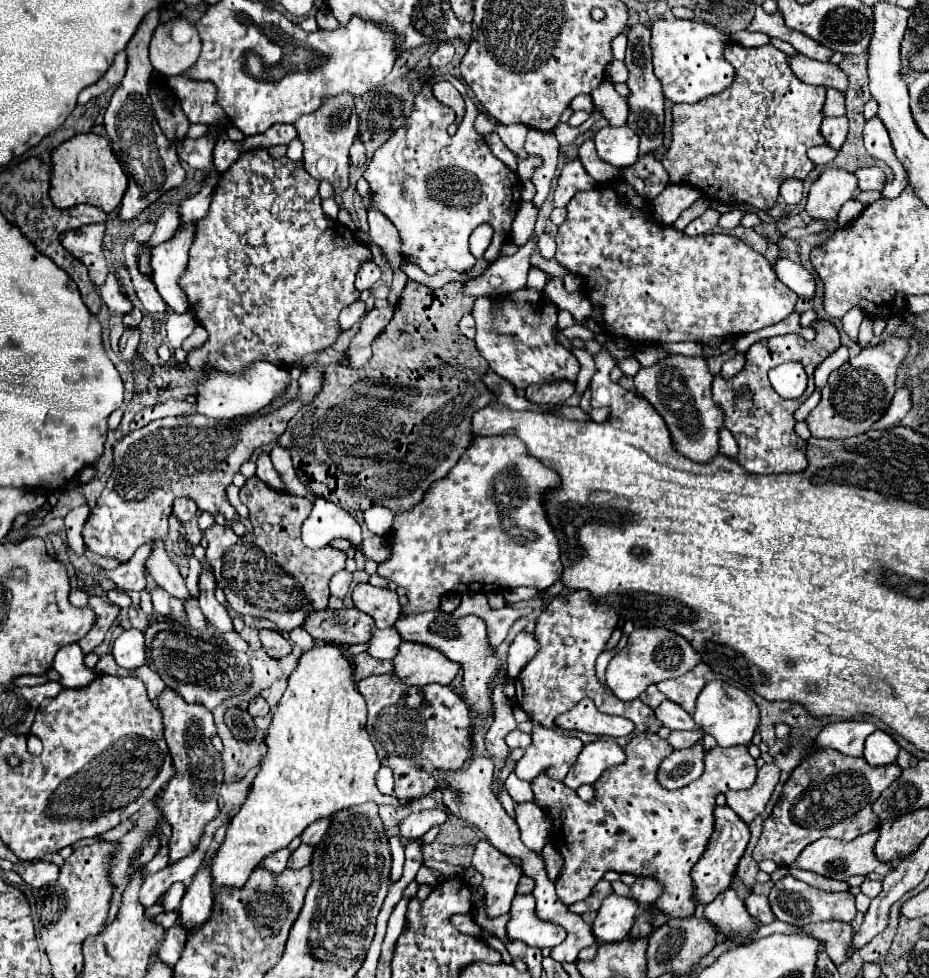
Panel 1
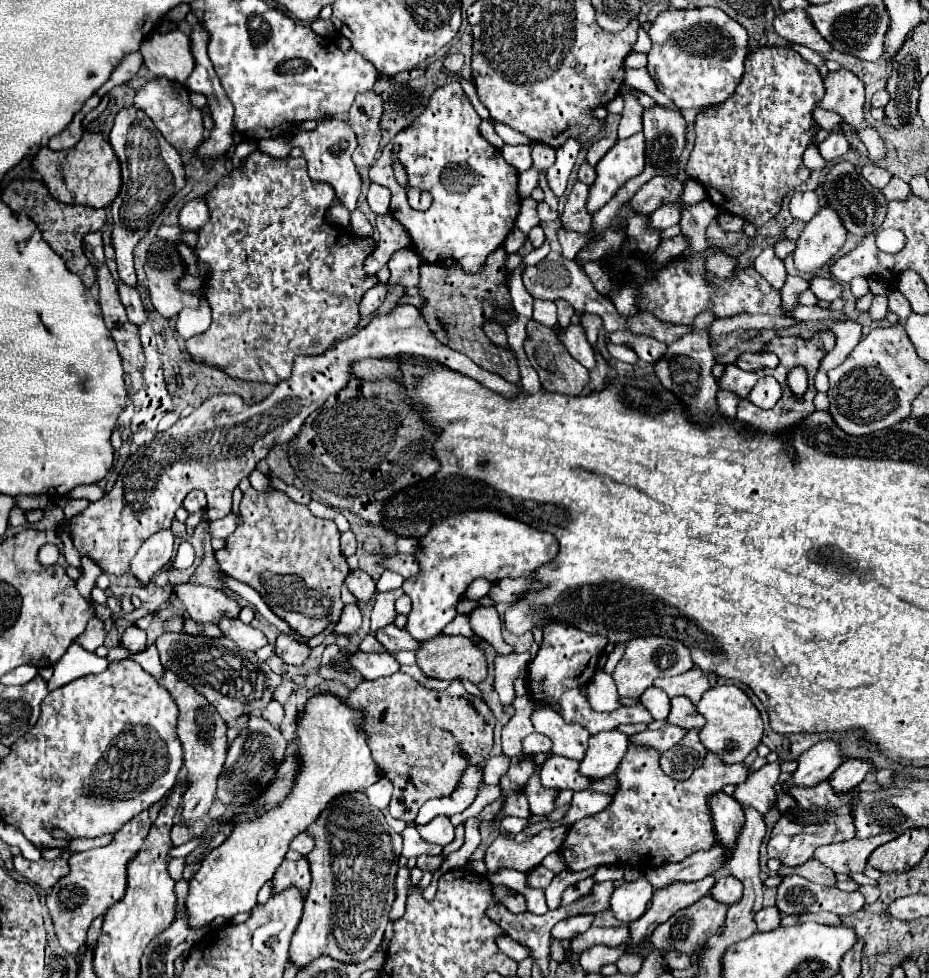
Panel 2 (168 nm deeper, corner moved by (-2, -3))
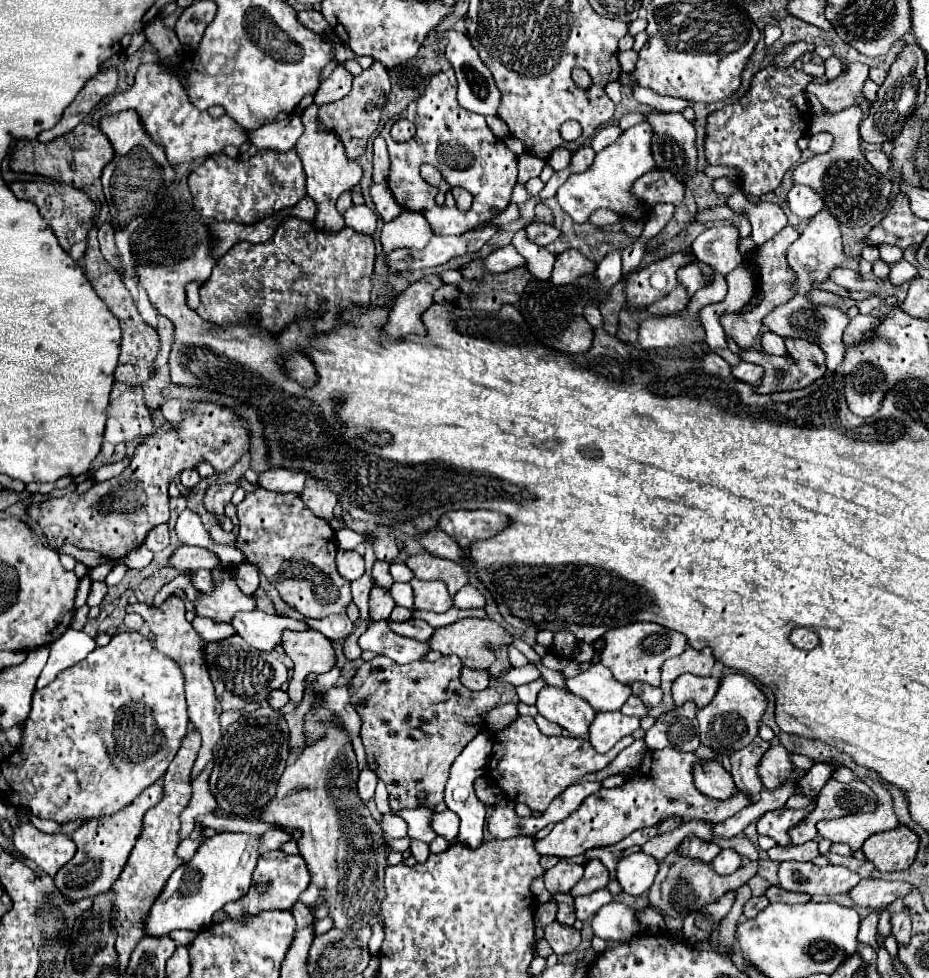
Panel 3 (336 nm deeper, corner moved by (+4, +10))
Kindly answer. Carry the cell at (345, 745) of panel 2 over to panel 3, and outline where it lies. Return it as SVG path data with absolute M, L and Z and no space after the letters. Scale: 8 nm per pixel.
M217 833L205 839L195 857L189 861L187 869L183 863L169 877L165 889L149 909L147 917L143 919L145 935L163 937L175 929L191 931L207 929L211 925L211 917L215 911L219 911L225 903L241 899L249 889L251 873L259 857L257 841L259 841L257 835L247 833Z

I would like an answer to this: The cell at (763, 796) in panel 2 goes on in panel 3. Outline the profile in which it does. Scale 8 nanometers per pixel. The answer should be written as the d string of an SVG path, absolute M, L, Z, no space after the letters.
M771 745L761 759L761 779L767 789L775 789L795 773L791 753L783 745Z

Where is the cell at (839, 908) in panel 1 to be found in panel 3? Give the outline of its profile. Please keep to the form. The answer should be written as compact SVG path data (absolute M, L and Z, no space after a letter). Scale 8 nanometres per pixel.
M785 861L779 867L779 887L785 891L799 891L807 895L835 895L847 893L857 885L859 875L843 865L817 867L813 863Z

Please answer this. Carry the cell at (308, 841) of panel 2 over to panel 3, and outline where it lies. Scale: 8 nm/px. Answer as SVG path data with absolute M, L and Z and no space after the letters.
M269 831L269 833L263 833L261 839L259 839L259 851L265 853L265 851L273 851L273 849L279 849L285 841L289 841L291 835L283 833L283 831Z

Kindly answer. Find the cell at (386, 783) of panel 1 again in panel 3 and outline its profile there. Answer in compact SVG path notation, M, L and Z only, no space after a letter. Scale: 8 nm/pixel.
M371 769L361 771L359 781L357 781L357 791L359 791L361 801L369 801L375 793L375 787L377 787L377 775Z

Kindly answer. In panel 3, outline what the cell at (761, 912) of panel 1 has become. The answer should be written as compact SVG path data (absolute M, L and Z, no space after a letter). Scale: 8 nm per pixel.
M761 895L761 897L753 897L753 899L749 899L749 901L745 903L743 913L745 913L747 919L753 919L753 917L757 917L767 905L769 905L769 899L767 899L765 895Z

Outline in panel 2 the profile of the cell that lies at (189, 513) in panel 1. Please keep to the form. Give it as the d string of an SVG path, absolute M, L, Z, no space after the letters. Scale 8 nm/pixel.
M193 490L191 494L187 494L185 502L183 502L183 508L189 512L189 514L195 514L199 510L203 510L207 506L207 500L205 500L205 494L199 492L199 490Z

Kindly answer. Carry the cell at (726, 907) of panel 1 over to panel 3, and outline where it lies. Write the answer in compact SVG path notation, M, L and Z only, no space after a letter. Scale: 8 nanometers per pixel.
M721 849L719 855L713 859L711 867L721 875L729 875L741 867L741 857L735 849Z

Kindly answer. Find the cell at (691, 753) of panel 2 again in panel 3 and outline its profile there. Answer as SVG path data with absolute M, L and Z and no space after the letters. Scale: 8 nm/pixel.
M687 701L683 705L673 707L673 711L661 715L655 725L647 731L645 743L649 749L681 749L695 751L699 747L697 733L697 705Z

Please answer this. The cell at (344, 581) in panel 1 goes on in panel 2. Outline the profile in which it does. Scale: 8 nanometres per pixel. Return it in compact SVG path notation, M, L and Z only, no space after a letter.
M345 604L343 614L341 614L341 620L339 620L339 624L335 626L335 632L337 632L337 634L351 634L351 632L359 630L359 626L361 626L359 606L357 606L357 604Z

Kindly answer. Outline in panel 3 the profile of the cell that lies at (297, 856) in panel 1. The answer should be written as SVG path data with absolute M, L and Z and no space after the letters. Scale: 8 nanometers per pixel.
M269 851L269 853L261 853L257 867L253 871L253 881L249 891L245 893L245 897L225 905L225 913L229 919L233 921L245 921L247 917L259 915L261 911L271 911L271 909L291 909L295 905L295 901L299 899L299 895L307 889L309 885L309 871L307 871L307 863L303 861L301 855L287 855L283 851Z

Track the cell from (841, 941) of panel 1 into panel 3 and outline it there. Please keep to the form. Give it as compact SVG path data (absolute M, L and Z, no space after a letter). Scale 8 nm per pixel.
M771 885L767 891L765 891L765 897L771 901L771 903L805 903L809 901L807 893L793 893L793 891L785 891L777 885Z

